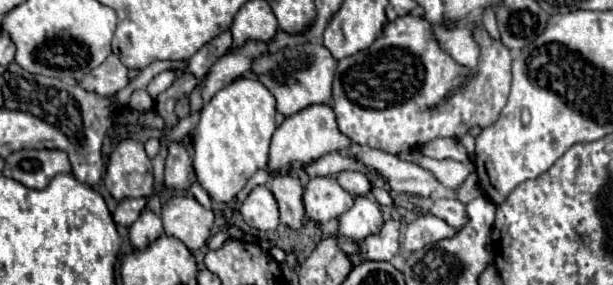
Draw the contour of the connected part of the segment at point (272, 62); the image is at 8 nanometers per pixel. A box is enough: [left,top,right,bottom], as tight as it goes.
[252,42,336,116]

